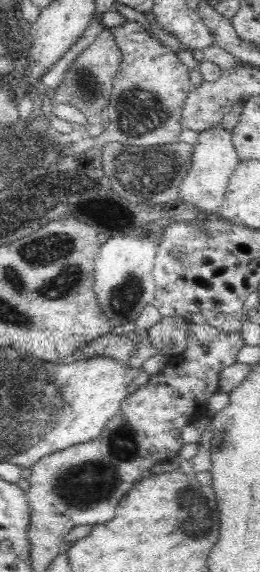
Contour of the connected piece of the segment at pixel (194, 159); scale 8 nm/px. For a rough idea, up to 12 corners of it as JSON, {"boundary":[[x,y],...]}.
{"boundary":[[219,122],[193,143],[180,200],[216,216],[239,163]]}

